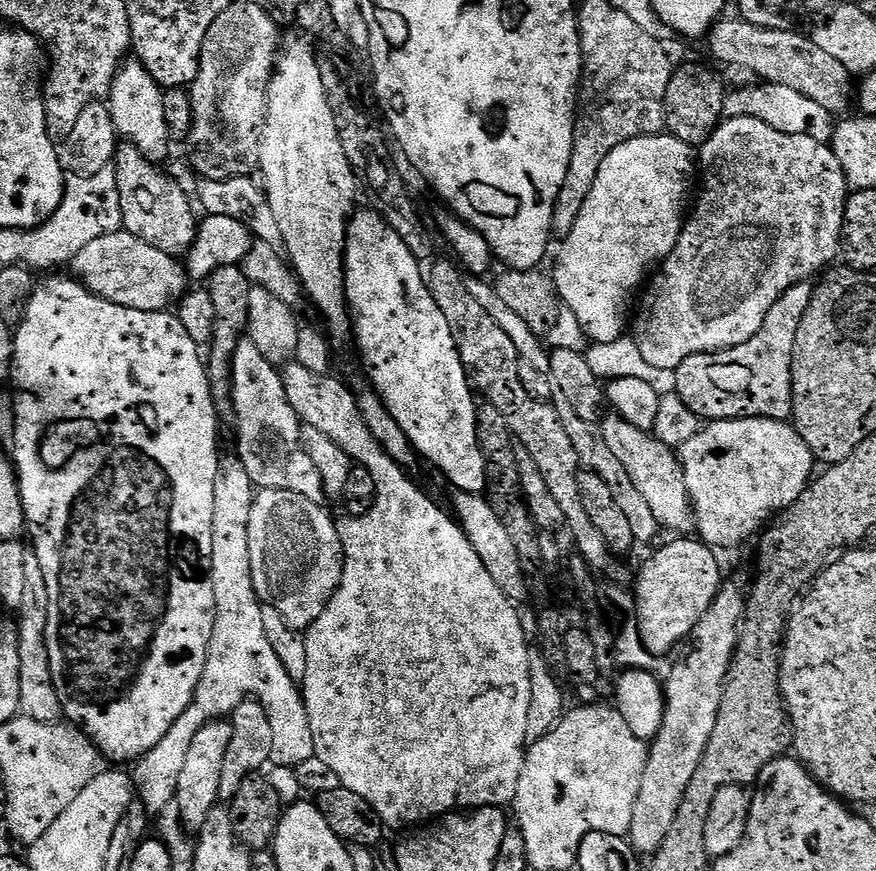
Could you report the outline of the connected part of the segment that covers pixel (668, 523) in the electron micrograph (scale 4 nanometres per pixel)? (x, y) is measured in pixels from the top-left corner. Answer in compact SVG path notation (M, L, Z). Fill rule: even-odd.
M610 414L601 422L600 430L598 429L603 451L622 466L631 486L653 512L661 529L669 528L672 534L687 533L684 531L693 527L694 516L683 479L678 478L674 471L673 449L663 444L655 435L647 436L642 429L635 427L638 427L635 423Z

